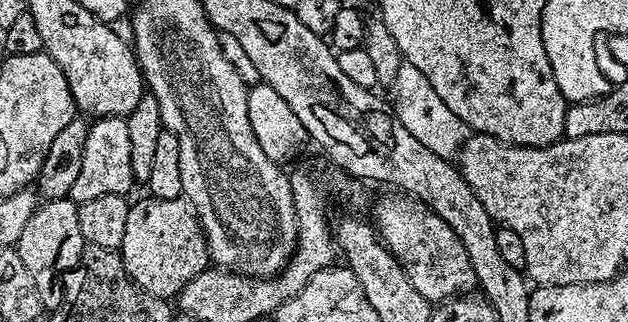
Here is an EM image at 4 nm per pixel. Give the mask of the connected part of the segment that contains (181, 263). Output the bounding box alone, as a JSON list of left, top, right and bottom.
[117,196,208,299]

